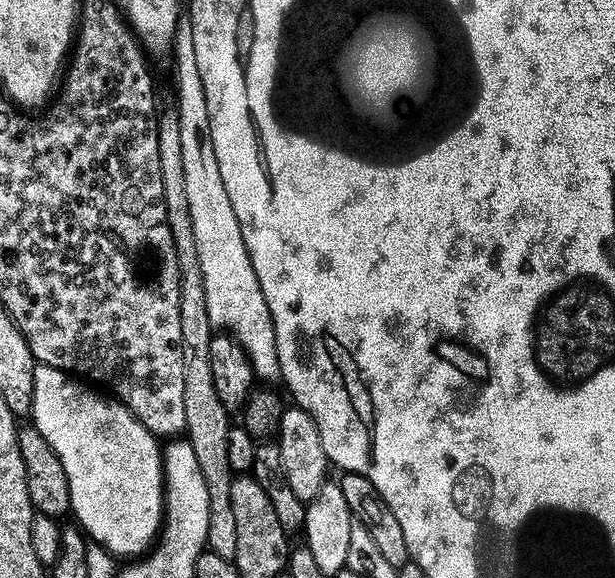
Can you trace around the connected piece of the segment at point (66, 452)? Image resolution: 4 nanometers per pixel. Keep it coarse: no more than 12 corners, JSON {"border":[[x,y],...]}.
{"border":[[36,364],[30,420],[79,528],[135,559],[163,528],[161,445]]}

